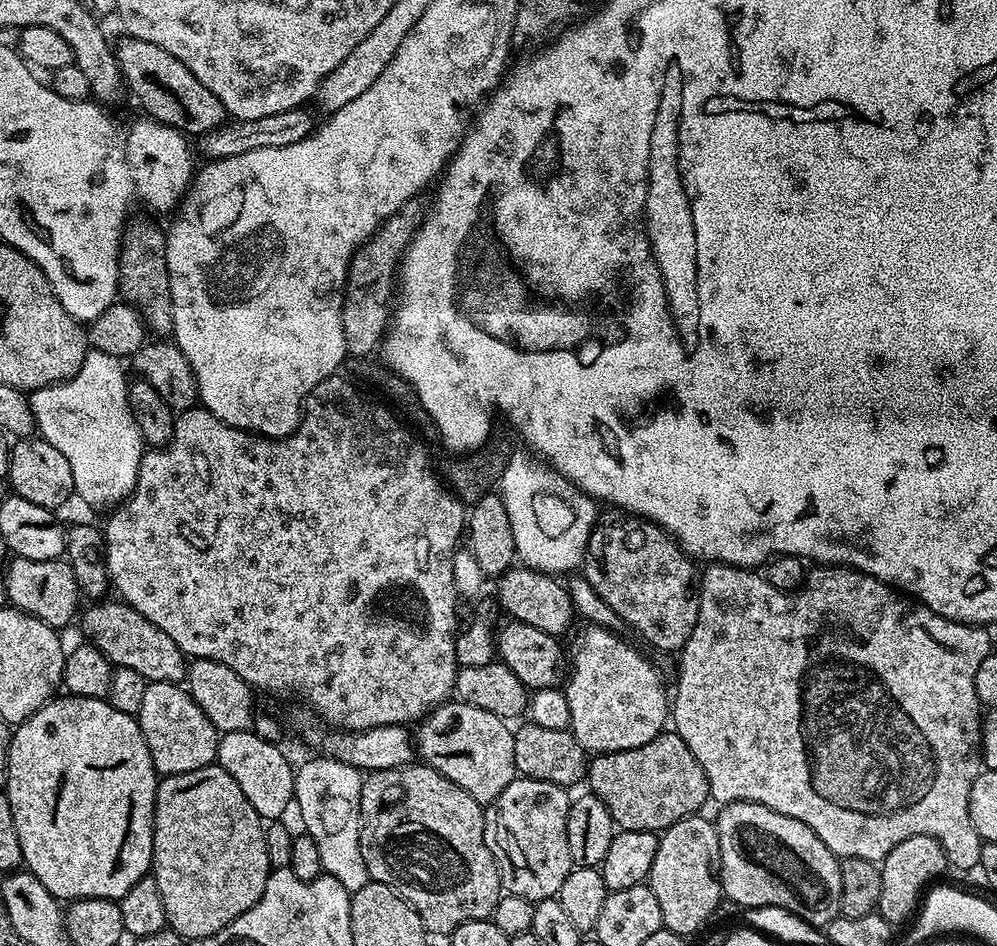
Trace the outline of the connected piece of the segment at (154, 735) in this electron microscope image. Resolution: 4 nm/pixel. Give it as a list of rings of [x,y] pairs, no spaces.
[[[164,680],[149,683],[146,695],[142,697],[142,710],[138,719],[142,734],[146,738],[146,746],[150,750],[150,758],[161,777],[186,774],[190,770],[202,770],[202,766],[216,760],[221,733],[217,732],[214,722],[210,722],[210,718],[206,718],[206,714],[202,714],[198,702],[194,702],[187,687],[181,686],[179,683],[168,684]]]

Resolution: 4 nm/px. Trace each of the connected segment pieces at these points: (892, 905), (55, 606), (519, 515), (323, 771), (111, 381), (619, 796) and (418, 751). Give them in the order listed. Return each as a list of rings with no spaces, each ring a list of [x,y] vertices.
[[[915,836],[906,838],[906,842],[898,842],[898,846],[894,846],[894,850],[890,850],[890,854],[886,854],[886,858],[879,865],[882,894],[878,898],[878,915],[886,918],[886,922],[893,926],[904,923],[907,925],[919,909],[926,889],[936,882],[931,880],[938,879],[943,874],[944,868],[948,867],[946,854],[934,838]]]
[[[18,556],[9,559],[6,567],[8,573],[3,579],[6,582],[7,603],[11,607],[22,610],[57,630],[64,630],[75,618],[76,607],[82,601],[82,593],[67,559],[31,560]]]
[[[514,453],[504,473],[498,476],[498,494],[510,517],[510,530],[514,530],[519,563],[535,572],[575,573],[584,563],[588,539],[598,523],[597,501],[555,472],[545,461],[535,455],[527,455]]]
[[[317,755],[295,769],[296,790],[294,808],[300,811],[303,831],[314,838],[322,866],[327,875],[338,878],[349,894],[362,890],[370,881],[366,862],[362,862],[360,845],[360,799],[364,776],[361,769],[346,766],[346,762],[331,760],[328,756]]]
[[[92,348],[78,374],[70,380],[29,393],[41,439],[57,447],[67,462],[72,462],[70,466],[76,470],[71,472],[76,476],[75,495],[84,494],[82,502],[87,507],[108,508],[130,496],[146,454],[142,432],[126,410],[129,402],[124,402],[124,396],[130,382],[122,364],[119,357]]]
[[[674,730],[661,732],[659,736],[646,742],[646,746],[634,746],[621,752],[602,752],[593,755],[588,761],[587,784],[587,791],[597,796],[602,806],[606,806],[606,810],[610,810],[612,822],[621,832],[642,830],[659,834],[665,828],[674,826],[674,822],[697,815],[703,809],[700,807],[710,800],[706,774],[698,758],[690,754],[690,746],[686,746],[686,742],[682,742],[682,738]]]
[[[445,702],[432,709],[415,728],[415,755],[429,768],[438,770],[438,774],[466,790],[466,794],[482,806],[498,798],[498,794],[502,794],[502,790],[517,779],[513,729],[509,721],[490,714],[490,710],[478,710],[478,706],[459,702]]]

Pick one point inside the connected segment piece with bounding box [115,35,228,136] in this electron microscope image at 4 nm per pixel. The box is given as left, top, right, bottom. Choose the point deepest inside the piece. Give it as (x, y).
(169, 93)

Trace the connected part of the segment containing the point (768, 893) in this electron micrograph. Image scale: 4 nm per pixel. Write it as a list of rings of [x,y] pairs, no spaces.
[[[739,800],[733,804],[725,804],[714,816],[718,846],[720,847],[720,882],[722,892],[736,904],[744,908],[781,908],[808,924],[827,926],[840,915],[840,899],[842,898],[842,874],[840,860],[806,826],[806,822],[798,822],[798,818],[786,818],[786,814],[778,814],[761,804]]]

